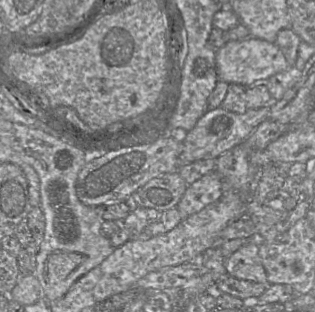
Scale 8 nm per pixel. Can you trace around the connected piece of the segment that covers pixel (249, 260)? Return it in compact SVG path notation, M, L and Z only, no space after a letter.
M249 243L241 246L226 259L227 274L242 280L268 284L267 275L259 255L259 245Z

